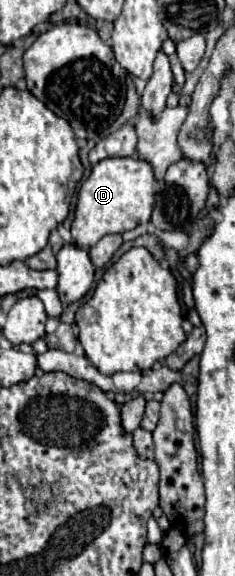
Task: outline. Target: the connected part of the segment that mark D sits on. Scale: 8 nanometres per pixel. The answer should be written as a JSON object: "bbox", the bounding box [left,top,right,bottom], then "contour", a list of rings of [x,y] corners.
{"bbox":[72,158,154,250],"contour":[[[106,158],[98,162],[88,180],[80,186],[72,222],[72,242],[84,250],[92,248],[106,234],[124,234],[148,222],[154,206],[154,174],[148,162],[138,158]]]}

